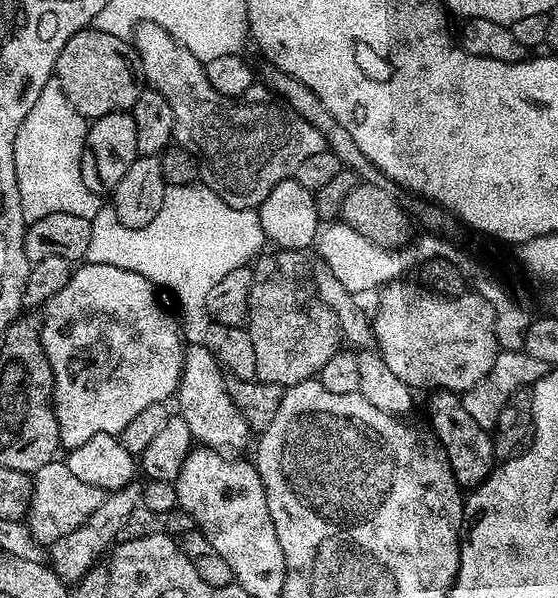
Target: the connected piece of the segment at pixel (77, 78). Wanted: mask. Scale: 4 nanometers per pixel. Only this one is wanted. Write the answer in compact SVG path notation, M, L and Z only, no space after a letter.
M95 28L81 29L59 51L55 80L71 107L86 119L132 110L143 88L141 60L126 38L107 35Z

